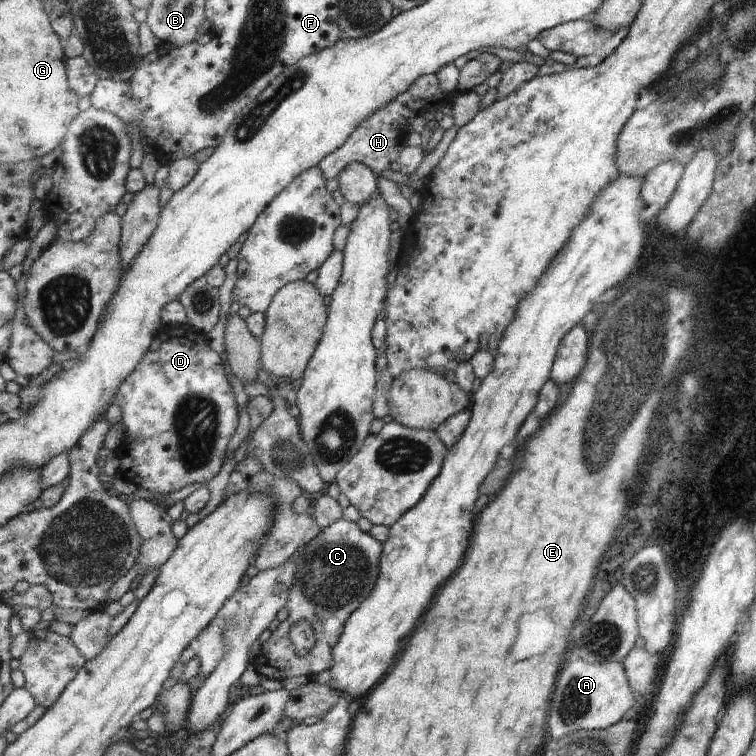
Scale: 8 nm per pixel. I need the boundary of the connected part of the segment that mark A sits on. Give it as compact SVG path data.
M583 660L569 662L561 676L557 676L557 692L549 706L549 736L561 740L577 730L605 730L619 722L621 716L633 706L635 695L631 692L621 663L587 664Z

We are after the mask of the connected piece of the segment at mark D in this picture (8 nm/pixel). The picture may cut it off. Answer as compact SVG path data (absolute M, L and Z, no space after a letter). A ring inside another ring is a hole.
M187 323L164 326L158 331L149 352L136 371L121 384L114 399L114 404L123 410L125 427L125 440L115 452L120 463L117 475L122 480L135 482L154 493L169 494L191 484L205 484L221 472L229 442L239 428L237 396L221 360L220 354L209 347L206 332Z

